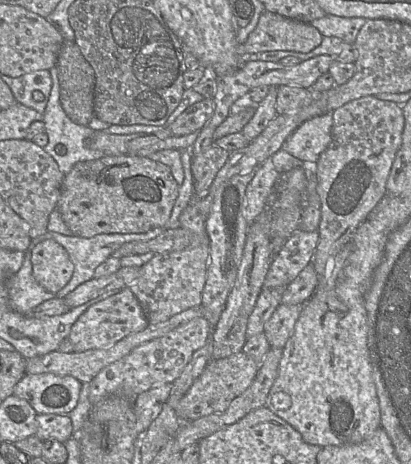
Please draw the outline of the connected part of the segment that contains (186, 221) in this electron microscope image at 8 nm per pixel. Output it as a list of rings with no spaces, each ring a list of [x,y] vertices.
[[[194,197],[179,217],[179,226],[192,234],[191,248],[170,253],[155,253],[140,268],[136,281],[128,287],[139,301],[149,324],[164,322],[184,310],[201,305],[210,255],[206,219],[207,216],[198,210],[197,199]]]

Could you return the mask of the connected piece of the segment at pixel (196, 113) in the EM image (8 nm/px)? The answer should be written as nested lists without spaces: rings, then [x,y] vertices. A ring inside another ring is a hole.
[[[203,99],[189,106],[177,119],[167,125],[171,135],[175,137],[185,136],[195,131],[200,131],[211,119],[215,103],[213,99]]]

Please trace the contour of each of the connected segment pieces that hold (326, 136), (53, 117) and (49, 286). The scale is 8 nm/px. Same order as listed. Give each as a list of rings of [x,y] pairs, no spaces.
[[[332,112],[313,117],[301,124],[282,148],[301,160],[311,173],[320,154],[331,142],[332,125]]]
[[[56,66],[49,70],[49,74],[52,79],[52,88],[42,120],[45,125],[45,133],[48,136],[48,143],[43,150],[54,159],[59,170],[66,175],[75,164],[83,161],[96,160],[105,155],[101,151],[92,150],[86,146],[86,139],[93,134],[94,130],[88,126],[82,126],[72,122],[65,114],[60,104],[60,86]]]
[[[52,238],[32,248],[31,263],[34,280],[54,295],[67,285],[74,271],[67,251]]]

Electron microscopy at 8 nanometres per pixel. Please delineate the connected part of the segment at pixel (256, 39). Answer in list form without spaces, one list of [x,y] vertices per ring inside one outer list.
[[[264,11],[256,28],[242,44],[244,63],[248,56],[267,51],[307,53],[322,42],[322,34],[310,23],[293,20],[277,13]]]

